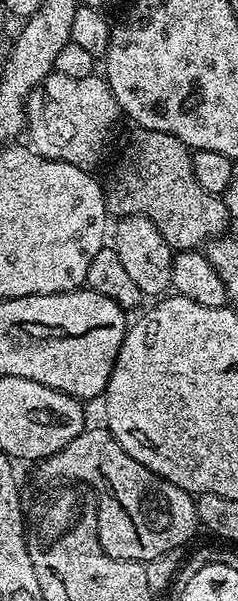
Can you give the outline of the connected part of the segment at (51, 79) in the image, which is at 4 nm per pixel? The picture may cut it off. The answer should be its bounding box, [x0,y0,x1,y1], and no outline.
[25,72,123,171]

